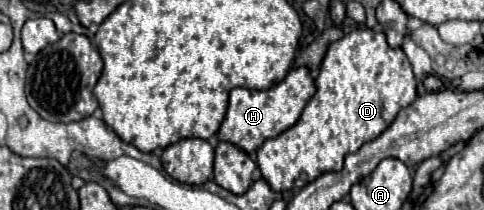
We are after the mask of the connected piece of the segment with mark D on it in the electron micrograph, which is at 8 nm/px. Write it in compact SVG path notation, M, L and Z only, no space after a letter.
M370 28L354 30L330 44L320 74L316 78L316 94L310 98L304 114L292 128L284 130L276 138L264 140L256 156L258 168L274 192L300 190L326 172L340 172L344 166L344 156L356 152L362 144L378 138L392 124L400 108L410 106L414 98L416 80L406 54L400 48L390 48L384 32L374 32Z

